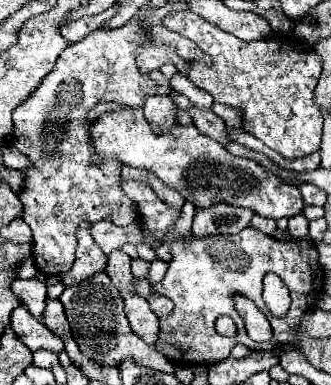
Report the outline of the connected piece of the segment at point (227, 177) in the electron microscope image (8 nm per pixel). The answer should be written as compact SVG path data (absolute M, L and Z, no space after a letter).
M125 108L95 120L93 144L99 156L113 156L123 164L153 170L165 184L177 188L185 200L193 200L195 206L227 202L251 208L259 216L273 220L291 218L303 210L299 188L283 184L275 174L269 174L261 164L249 158L237 158L225 152L219 142L201 134L195 124L175 124L169 132L157 134L145 120L141 108Z

